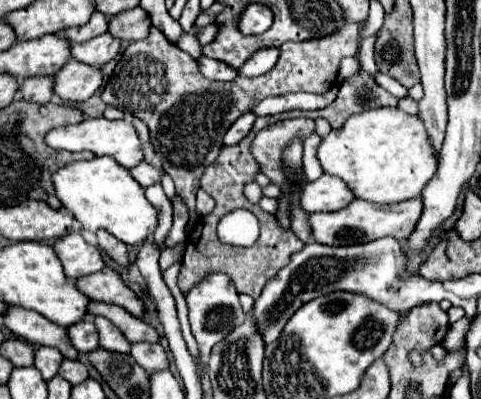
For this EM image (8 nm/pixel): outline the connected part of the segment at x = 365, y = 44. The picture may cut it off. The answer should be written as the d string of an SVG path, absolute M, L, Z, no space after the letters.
M377 33L367 37L367 39L363 39L361 47L359 47L359 51L361 51L361 65L369 73L379 73L379 67L375 63L375 39L377 39Z

